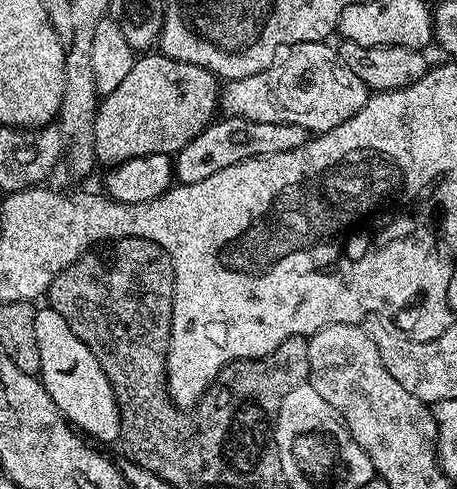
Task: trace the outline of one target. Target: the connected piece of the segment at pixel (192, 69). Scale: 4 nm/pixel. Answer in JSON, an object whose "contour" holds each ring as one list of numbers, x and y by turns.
{"contour":[[143,54,136,59,133,70,129,70,129,74,124,78,120,84,117,85,117,90,113,90,108,96,102,97,99,101,99,109,95,115,95,159,100,165,114,166,132,160,133,158,141,158,149,154,161,154,166,152,168,154,177,154,186,144,193,142,193,138,197,138,197,134,201,134,211,123,216,119,217,113,221,108,221,80,215,73,209,71,207,68,202,68,196,64,186,64,180,60,174,60,162,54,156,56,147,56,151,54]]}

